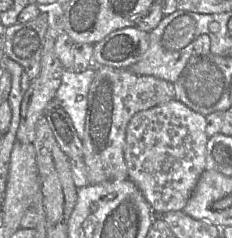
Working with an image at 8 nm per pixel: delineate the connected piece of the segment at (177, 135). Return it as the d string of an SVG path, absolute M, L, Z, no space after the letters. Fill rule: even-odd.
M177 99L136 113L128 123L124 158L130 179L142 193L153 212L165 214L183 210L205 169L206 134L205 116L196 113Z

